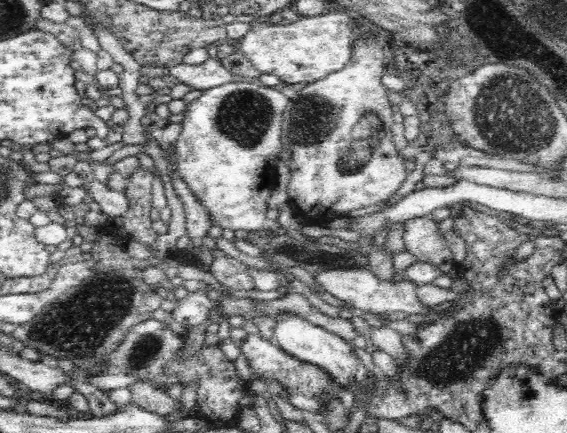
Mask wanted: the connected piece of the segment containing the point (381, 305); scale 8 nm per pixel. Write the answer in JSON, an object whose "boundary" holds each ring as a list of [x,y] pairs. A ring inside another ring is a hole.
{"boundary":[[[325,270],[315,276],[316,282],[347,305],[363,312],[375,312],[385,314],[393,312],[405,312],[407,315],[423,315],[429,311],[419,305],[416,296],[416,285],[406,278],[401,282],[394,282],[393,279],[382,279],[373,271],[369,270]]]}

